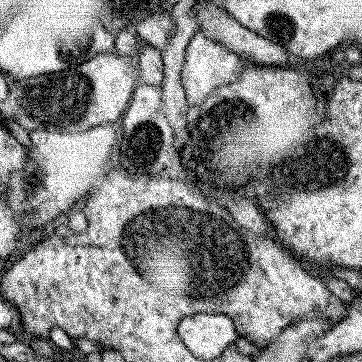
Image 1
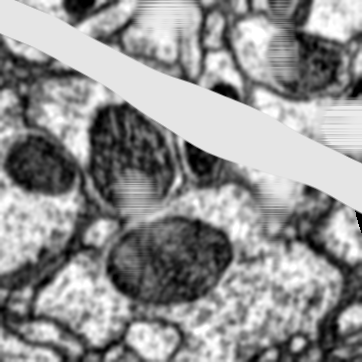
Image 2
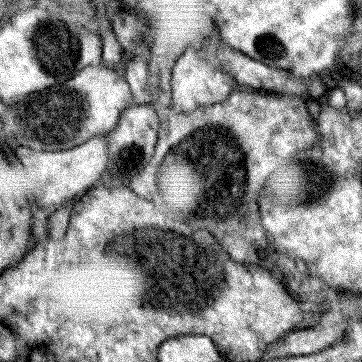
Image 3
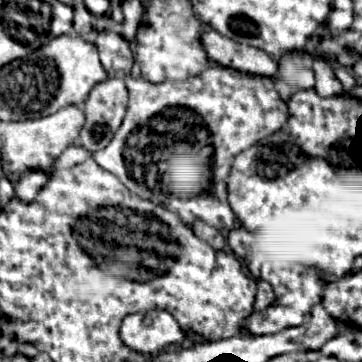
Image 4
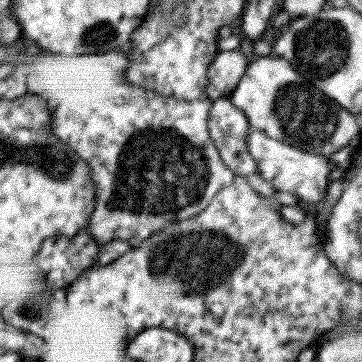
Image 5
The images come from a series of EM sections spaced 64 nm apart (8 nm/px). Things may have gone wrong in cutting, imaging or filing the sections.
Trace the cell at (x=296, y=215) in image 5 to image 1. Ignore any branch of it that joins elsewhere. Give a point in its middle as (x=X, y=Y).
(x=78, y=222)

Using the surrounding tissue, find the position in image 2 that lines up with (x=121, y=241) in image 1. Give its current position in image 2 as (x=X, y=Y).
(x=229, y=253)

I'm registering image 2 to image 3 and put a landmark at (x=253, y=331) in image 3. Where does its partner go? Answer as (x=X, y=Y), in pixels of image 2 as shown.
(x=86, y=316)

